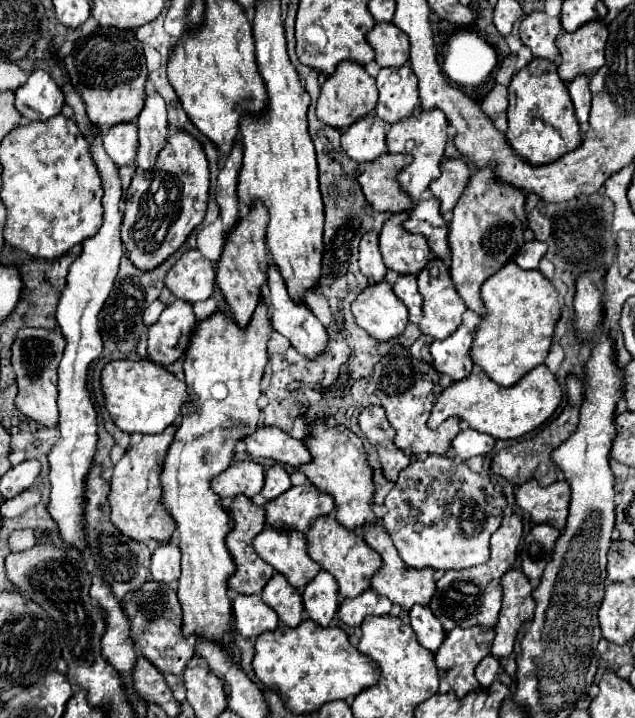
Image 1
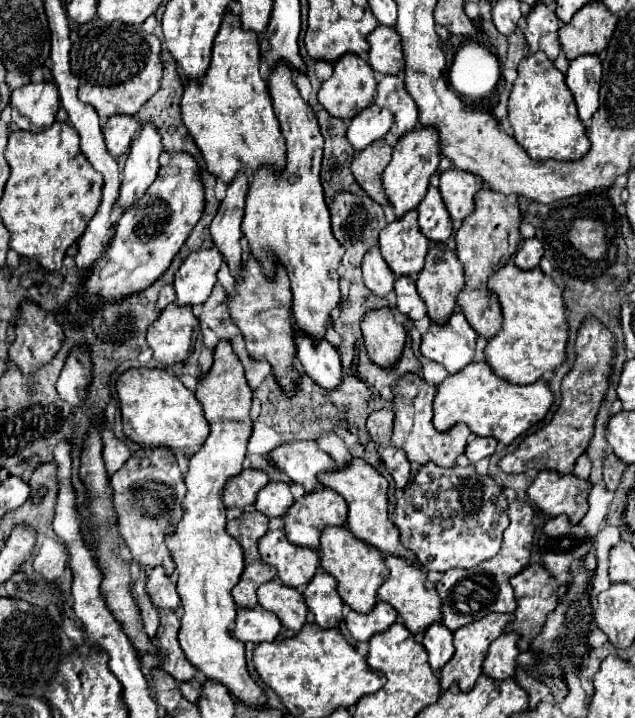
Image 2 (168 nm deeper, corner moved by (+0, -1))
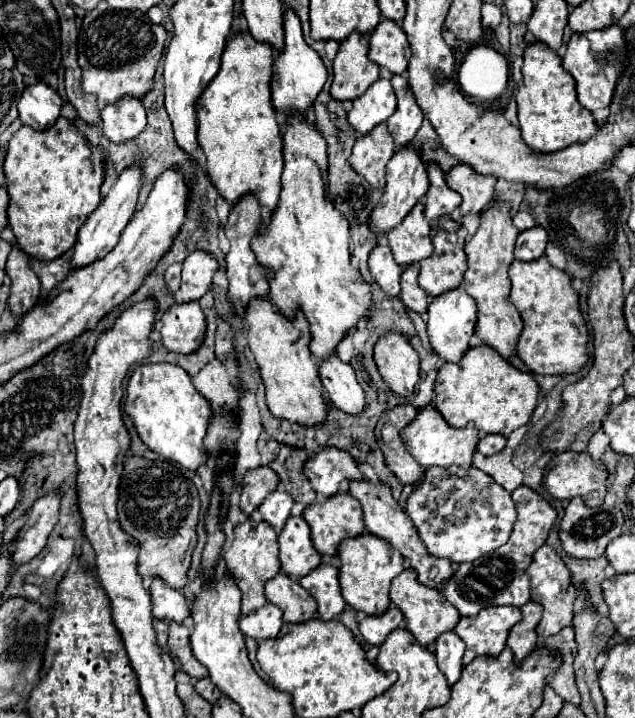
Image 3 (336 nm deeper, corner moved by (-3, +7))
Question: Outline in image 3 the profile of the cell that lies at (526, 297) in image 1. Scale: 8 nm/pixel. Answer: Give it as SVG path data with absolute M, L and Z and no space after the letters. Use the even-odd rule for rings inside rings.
M533 226L529 230L519 232L517 242L515 242L515 258L509 270L509 278L511 278L511 302L513 306L519 310L523 322L525 322L525 330L521 334L521 340L517 344L517 352L519 352L519 360L523 364L527 364L527 370L531 374L575 374L579 372L587 362L589 362L589 352L587 352L587 342L589 342L589 328L581 316L581 308L579 308L579 294L575 292L573 284L571 284L571 276L555 266L551 266L547 262L547 258L543 256L545 252L545 244L549 240L549 234L543 226Z

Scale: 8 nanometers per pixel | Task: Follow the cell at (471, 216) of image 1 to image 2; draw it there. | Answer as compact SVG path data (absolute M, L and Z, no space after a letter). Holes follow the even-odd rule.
M480 190L474 196L474 204L476 204L474 212L464 218L460 230L454 234L456 254L458 260L464 264L464 276L466 276L466 286L458 296L458 306L478 334L482 334L484 338L492 338L502 326L502 312L498 298L486 288L486 282L500 268L500 262L508 254L510 232L520 228L522 216L518 210L516 196L504 196L492 190Z

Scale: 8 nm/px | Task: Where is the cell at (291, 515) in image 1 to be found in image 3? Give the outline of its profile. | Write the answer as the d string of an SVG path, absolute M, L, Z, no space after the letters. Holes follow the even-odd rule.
M347 494L327 498L325 504L315 502L305 508L303 518L311 528L311 538L321 556L337 556L337 546L365 532L359 502Z

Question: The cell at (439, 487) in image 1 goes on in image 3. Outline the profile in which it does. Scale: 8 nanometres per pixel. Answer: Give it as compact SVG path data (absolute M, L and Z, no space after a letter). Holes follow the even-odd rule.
M459 466L429 468L409 496L405 512L419 530L431 556L449 558L457 564L473 562L503 546L517 518L511 494L475 466L469 470Z

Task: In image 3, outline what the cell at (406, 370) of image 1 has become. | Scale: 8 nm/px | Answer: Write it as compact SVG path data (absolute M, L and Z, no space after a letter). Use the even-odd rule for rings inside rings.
M425 406L419 410L417 418L403 430L403 444L421 466L447 468L451 464L457 464L461 468L469 468L479 444L479 430L473 424L467 424L465 428L451 428L433 406Z

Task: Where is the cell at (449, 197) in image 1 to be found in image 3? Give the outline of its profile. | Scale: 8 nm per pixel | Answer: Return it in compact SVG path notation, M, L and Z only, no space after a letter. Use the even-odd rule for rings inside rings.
M459 164L447 174L449 188L459 192L463 198L461 216L481 214L487 206L491 206L495 198L495 182L495 176L483 176L467 164Z

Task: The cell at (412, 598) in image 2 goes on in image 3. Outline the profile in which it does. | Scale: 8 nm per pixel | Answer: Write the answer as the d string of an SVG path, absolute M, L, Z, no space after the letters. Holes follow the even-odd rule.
M405 570L403 574L399 574L393 584L391 584L391 602L403 612L405 618L405 626L407 630L415 636L415 640L421 646L431 646L443 632L449 632L455 628L455 624L459 622L459 612L447 604L447 600L441 596L439 590L427 588L423 584L417 582L417 576L413 570Z

